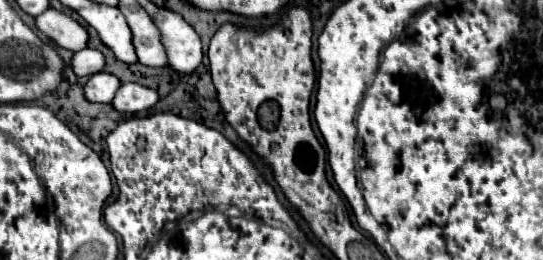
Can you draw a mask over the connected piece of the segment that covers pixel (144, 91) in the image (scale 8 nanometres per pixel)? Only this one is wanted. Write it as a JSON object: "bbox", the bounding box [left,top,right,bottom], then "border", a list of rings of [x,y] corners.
{"bbox":[113,82,159,112],"border":[[[127,82],[123,84],[115,98],[113,98],[113,106],[119,112],[141,112],[141,110],[149,110],[159,102],[159,94],[153,88],[135,84],[135,82]]]}

